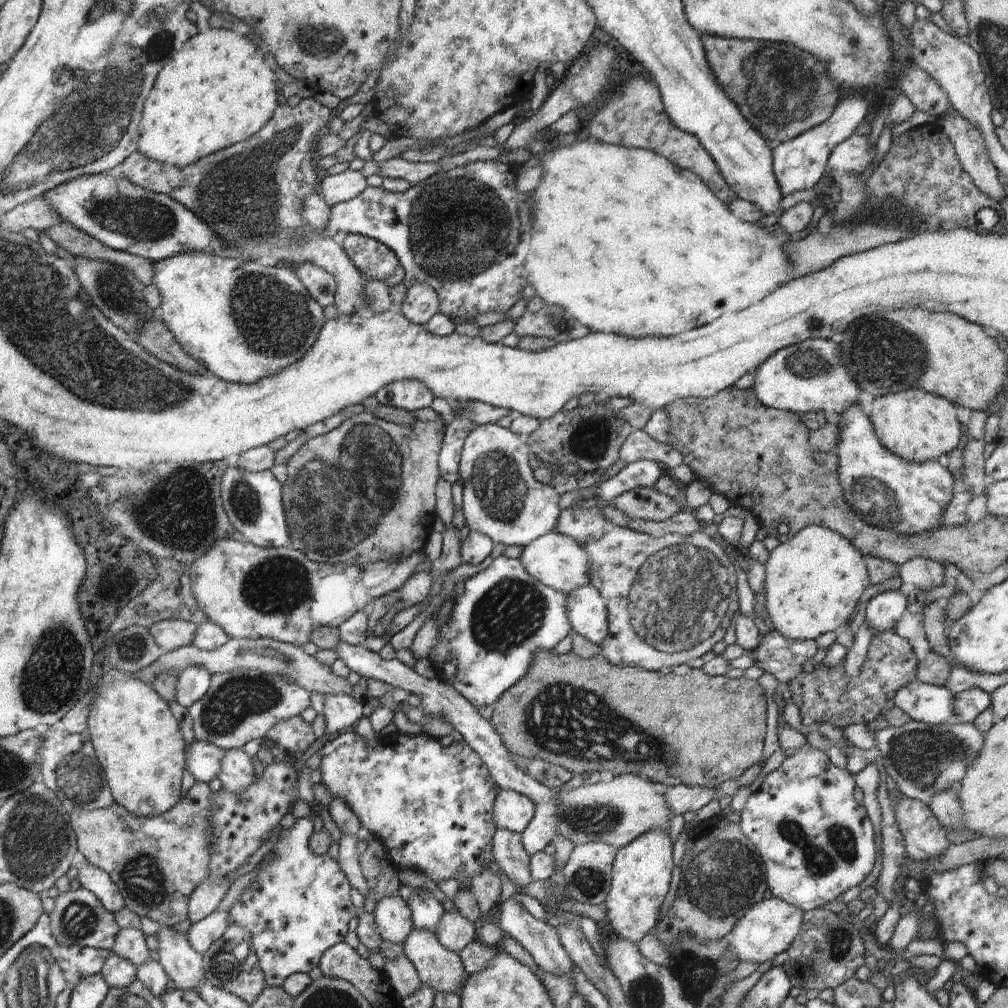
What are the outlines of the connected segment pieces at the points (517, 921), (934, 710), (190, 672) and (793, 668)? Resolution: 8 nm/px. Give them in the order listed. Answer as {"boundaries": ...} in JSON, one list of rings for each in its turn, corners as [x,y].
{"boundaries":[[[[514,894],[504,901],[501,900],[502,914],[500,914],[499,928],[505,933],[506,937],[511,937],[516,942],[520,943],[524,949],[526,949],[534,962],[539,968],[542,968],[544,972],[548,974],[554,974],[554,976],[570,976],[570,982],[572,982],[572,995],[577,992],[574,979],[574,964],[570,959],[570,956],[566,954],[566,950],[562,948],[558,934],[554,927],[549,926],[548,923],[536,920],[524,905],[515,900]]],[[[916,679],[900,688],[894,696],[894,704],[911,720],[932,724],[932,726],[952,726],[958,718],[954,714],[954,696],[945,687],[936,687]]],[[[188,666],[186,670],[178,671],[174,698],[178,704],[189,708],[204,697],[211,686],[211,675],[202,666]]],[[[774,630],[762,635],[759,646],[749,654],[758,668],[770,673],[780,683],[788,684],[802,672],[806,660],[813,658],[818,650],[815,640],[796,642]]]]}

